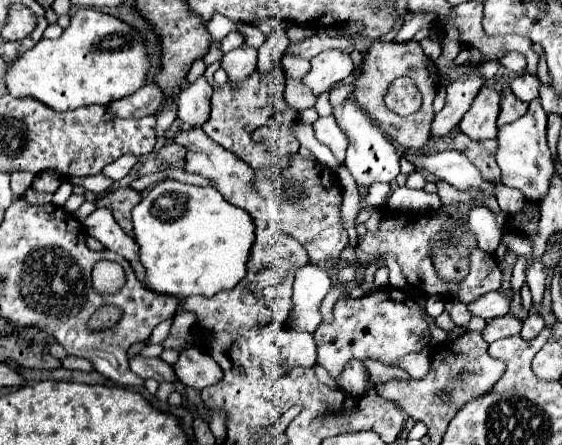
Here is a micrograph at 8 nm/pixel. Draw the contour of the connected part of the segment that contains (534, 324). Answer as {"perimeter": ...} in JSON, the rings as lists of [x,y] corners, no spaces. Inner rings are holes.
{"perimeter":[[[529,314],[525,320],[523,320],[523,328],[521,328],[521,336],[525,340],[533,340],[541,330],[545,328],[545,322],[543,322],[543,316],[541,314]]]}

